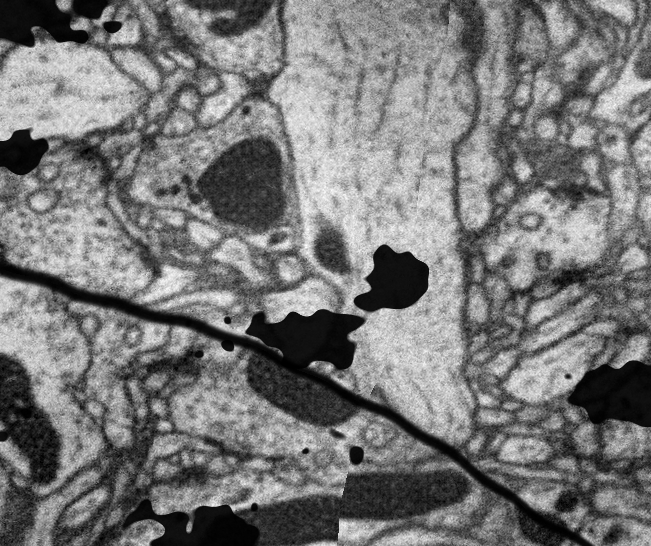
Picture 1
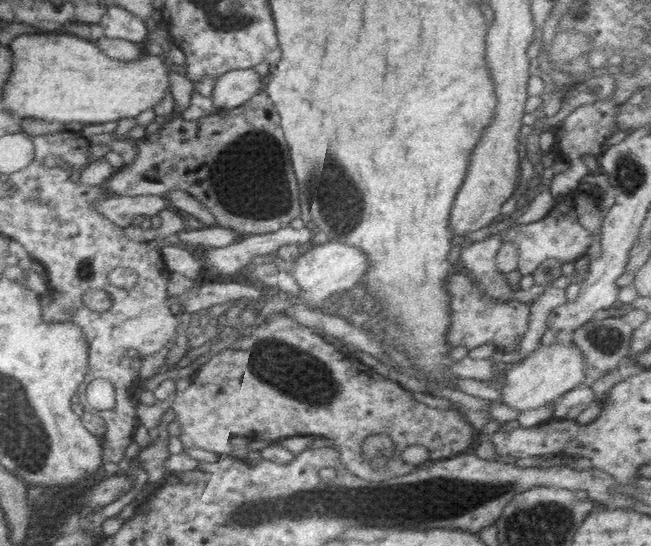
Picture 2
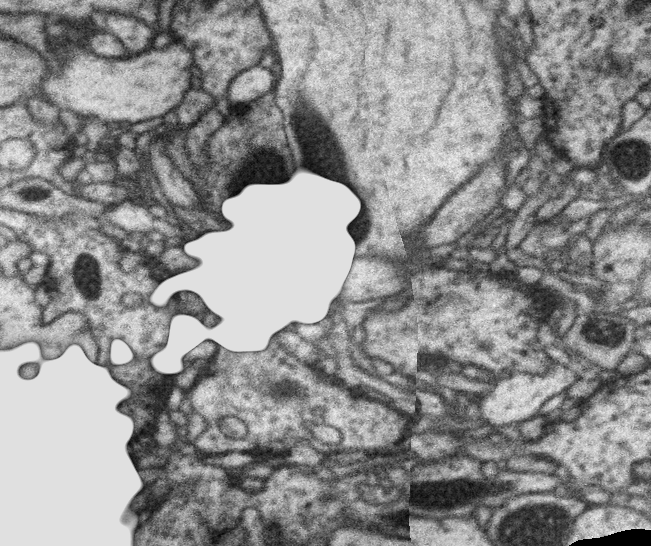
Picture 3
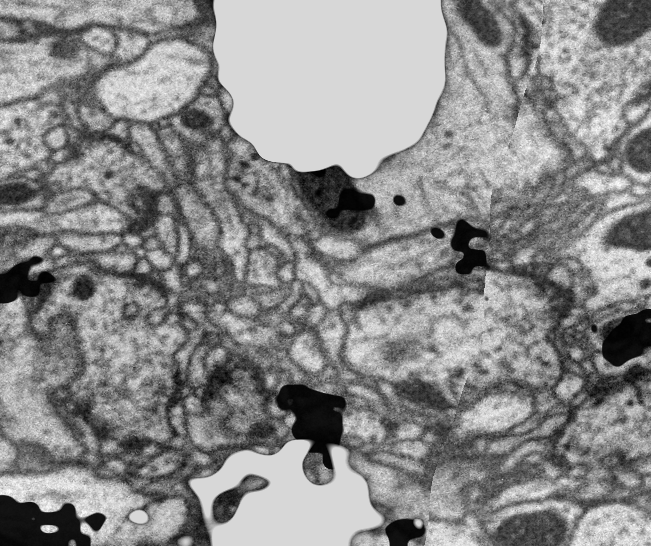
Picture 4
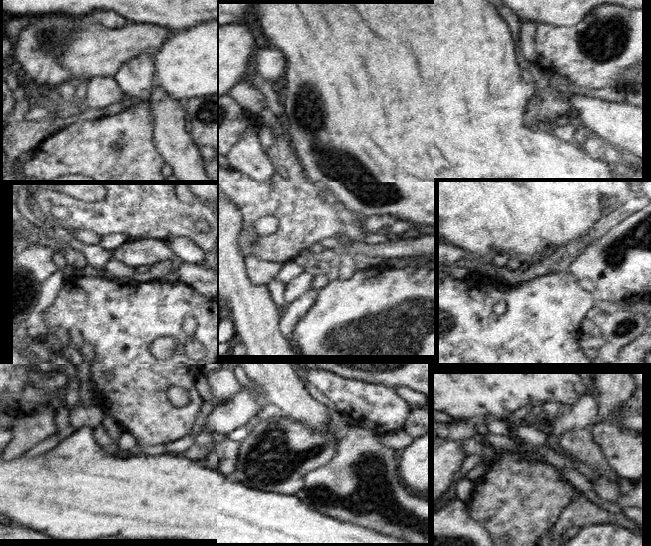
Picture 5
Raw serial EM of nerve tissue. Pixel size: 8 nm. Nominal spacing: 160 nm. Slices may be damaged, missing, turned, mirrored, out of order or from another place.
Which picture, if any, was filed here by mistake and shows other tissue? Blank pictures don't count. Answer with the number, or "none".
none

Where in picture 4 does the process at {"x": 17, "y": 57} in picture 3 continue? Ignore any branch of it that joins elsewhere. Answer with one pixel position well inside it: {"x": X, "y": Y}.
{"x": 3, "y": 72}

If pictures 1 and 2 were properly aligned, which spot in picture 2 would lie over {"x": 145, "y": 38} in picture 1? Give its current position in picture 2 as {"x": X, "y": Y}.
{"x": 146, "y": 34}

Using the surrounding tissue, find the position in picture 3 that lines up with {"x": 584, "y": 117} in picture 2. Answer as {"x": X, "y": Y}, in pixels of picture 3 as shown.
{"x": 580, "y": 116}

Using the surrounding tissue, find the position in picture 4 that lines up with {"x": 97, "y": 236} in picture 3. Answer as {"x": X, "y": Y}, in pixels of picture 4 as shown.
{"x": 93, "y": 236}

